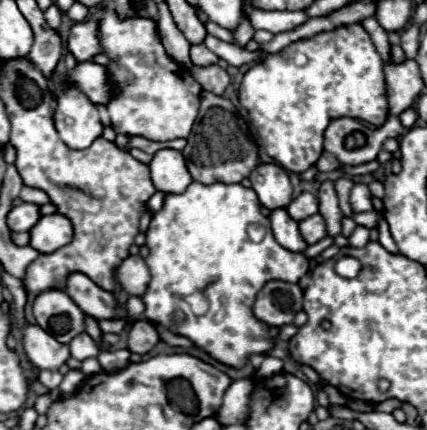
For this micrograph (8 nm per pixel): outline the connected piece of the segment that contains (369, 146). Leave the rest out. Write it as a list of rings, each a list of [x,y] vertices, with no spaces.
[[[389,116],[381,128],[369,128],[355,118],[337,118],[325,130],[325,150],[341,164],[359,166],[377,158],[387,138],[405,132],[397,116]]]

